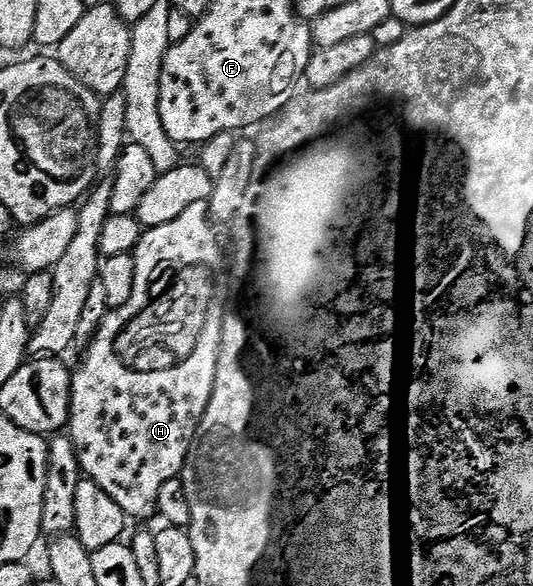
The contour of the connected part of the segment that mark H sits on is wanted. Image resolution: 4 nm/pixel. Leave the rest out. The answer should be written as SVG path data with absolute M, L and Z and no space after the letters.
M209 201L203 203L195 203L191 207L187 207L187 211L183 211L183 215L179 215L179 219L171 219L171 223L163 223L154 229L145 229L142 232L141 238L137 243L137 248L131 253L135 263L134 287L131 289L131 297L122 306L109 311L105 318L102 319L101 325L98 326L96 333L93 334L88 342L89 350L85 353L85 362L72 374L73 390L71 391L71 407L69 408L69 424L67 426L67 436L73 441L73 445L77 451L78 463L81 465L81 472L86 478L89 478L95 484L103 489L122 508L126 518L133 517L157 517L158 516L158 501L160 499L160 489L168 481L178 480L182 476L183 470L189 459L189 450L192 449L194 440L200 430L201 420L207 411L207 407L211 403L211 397L215 391L216 369L219 367L219 355L221 354L221 336L223 335L224 319L227 314L225 308L225 300L229 297L229 277L230 274L221 266L221 253L217 253L217 245L213 245L213 233L209 233L209 228L213 225L211 216L209 217Z

